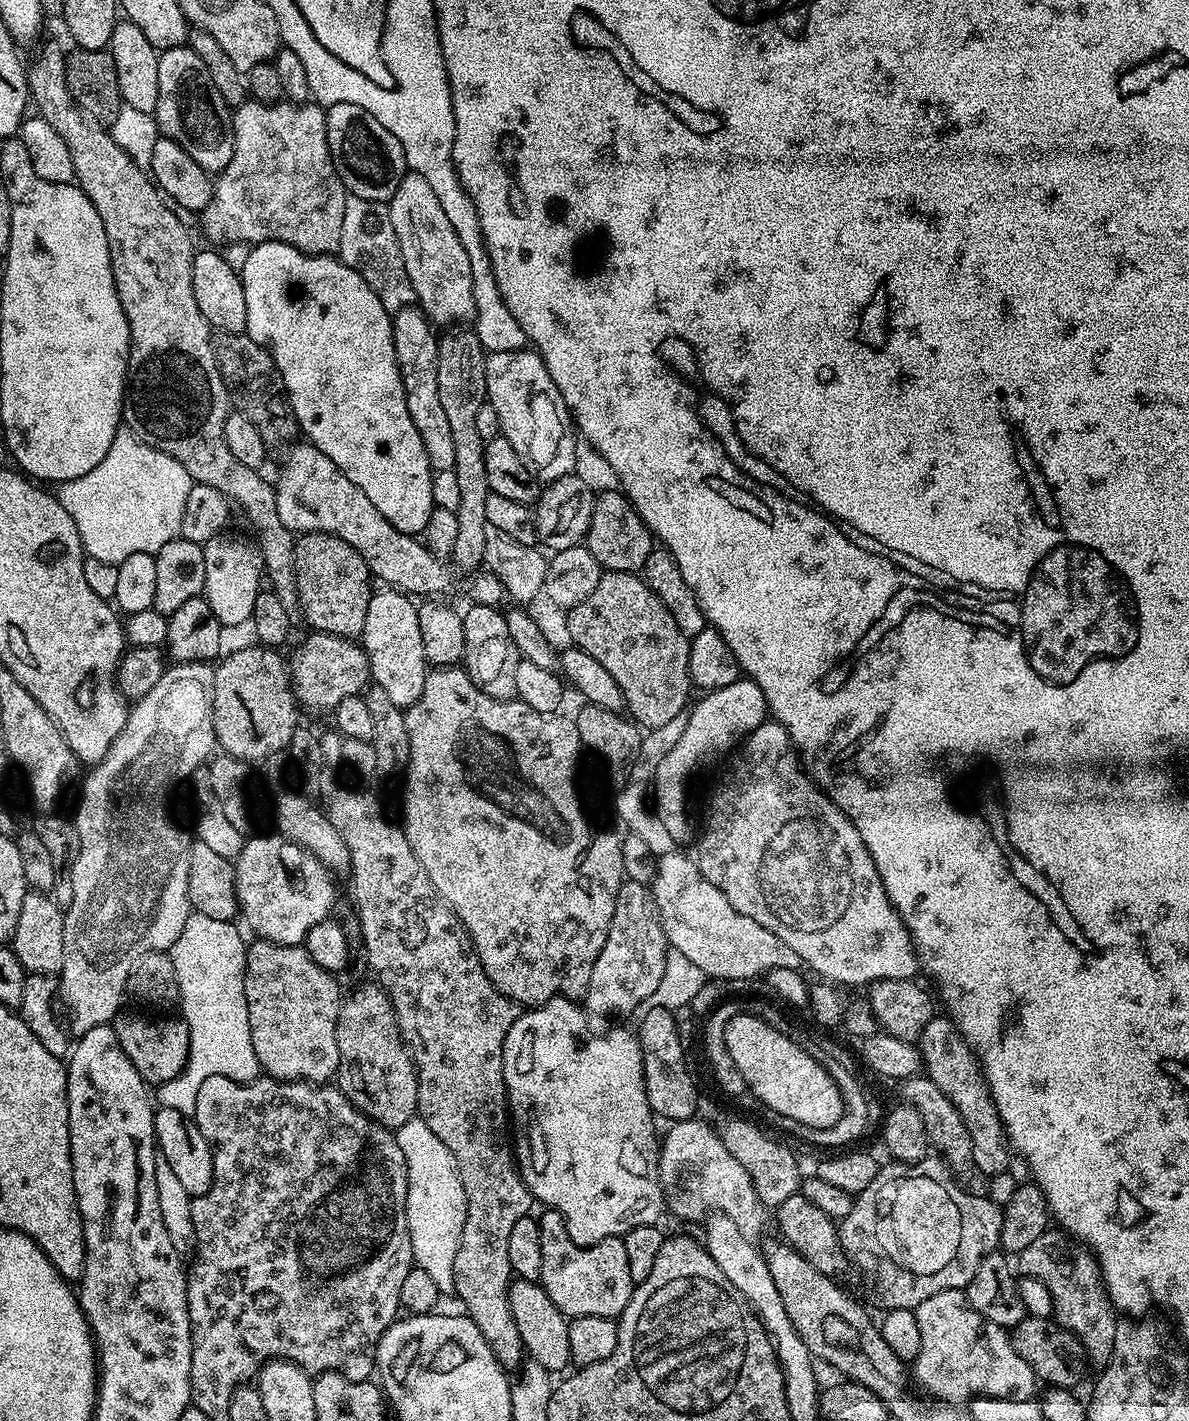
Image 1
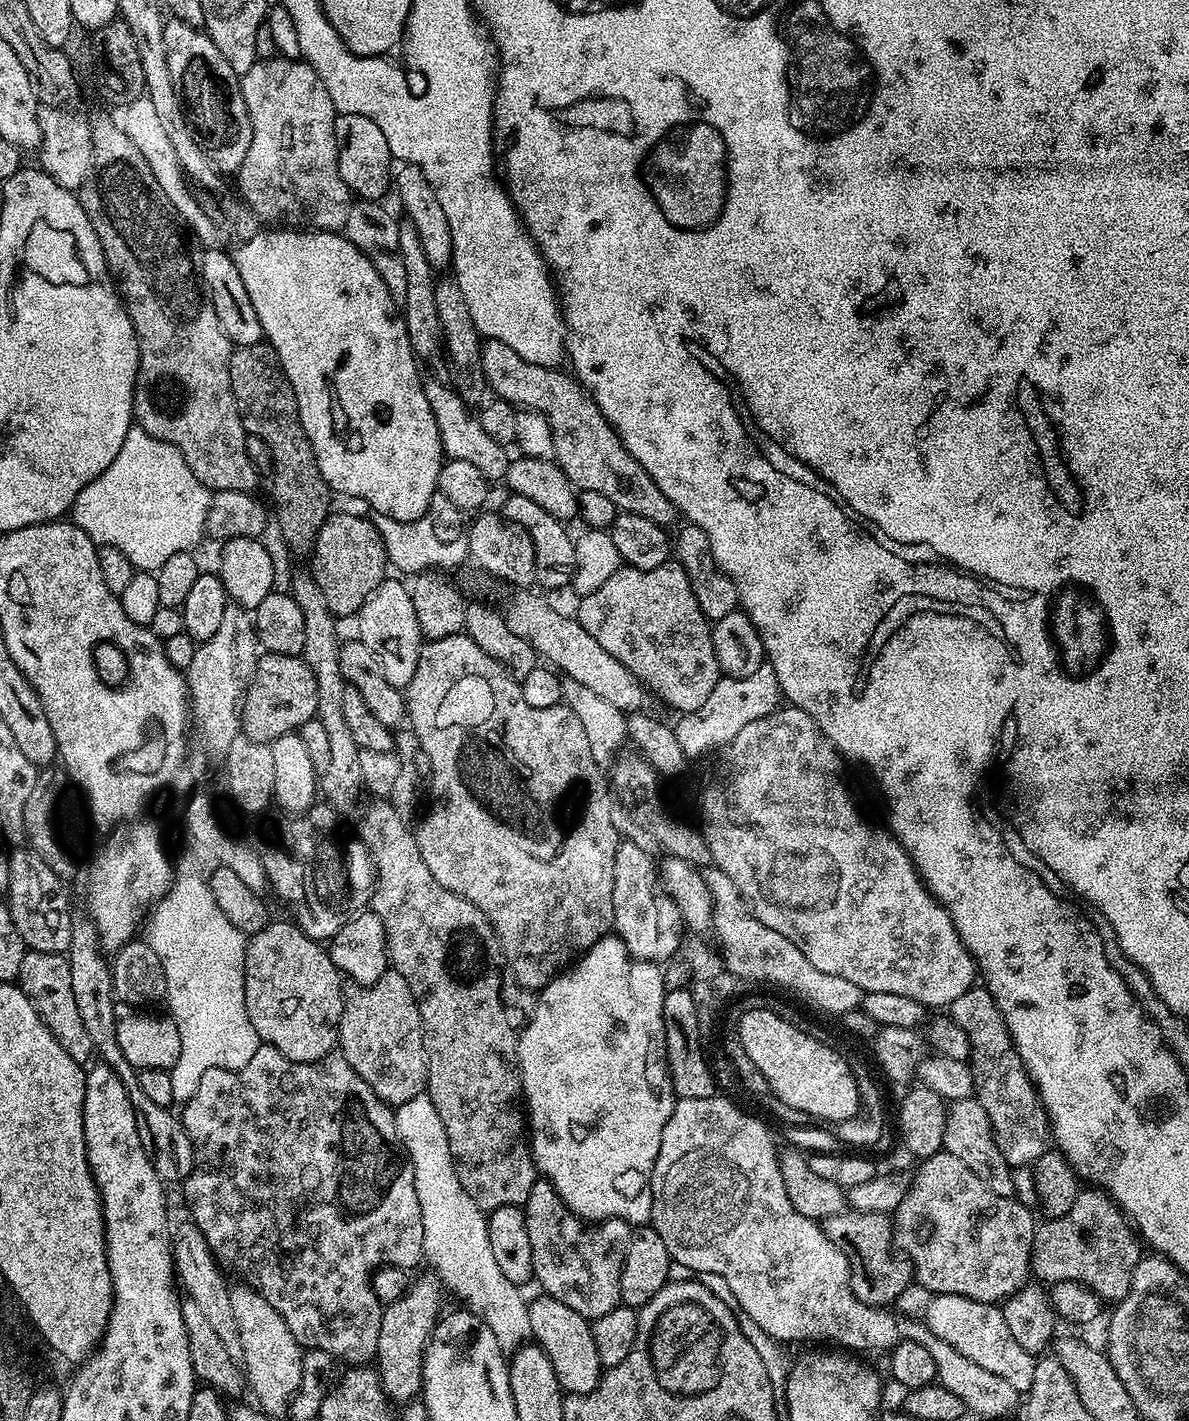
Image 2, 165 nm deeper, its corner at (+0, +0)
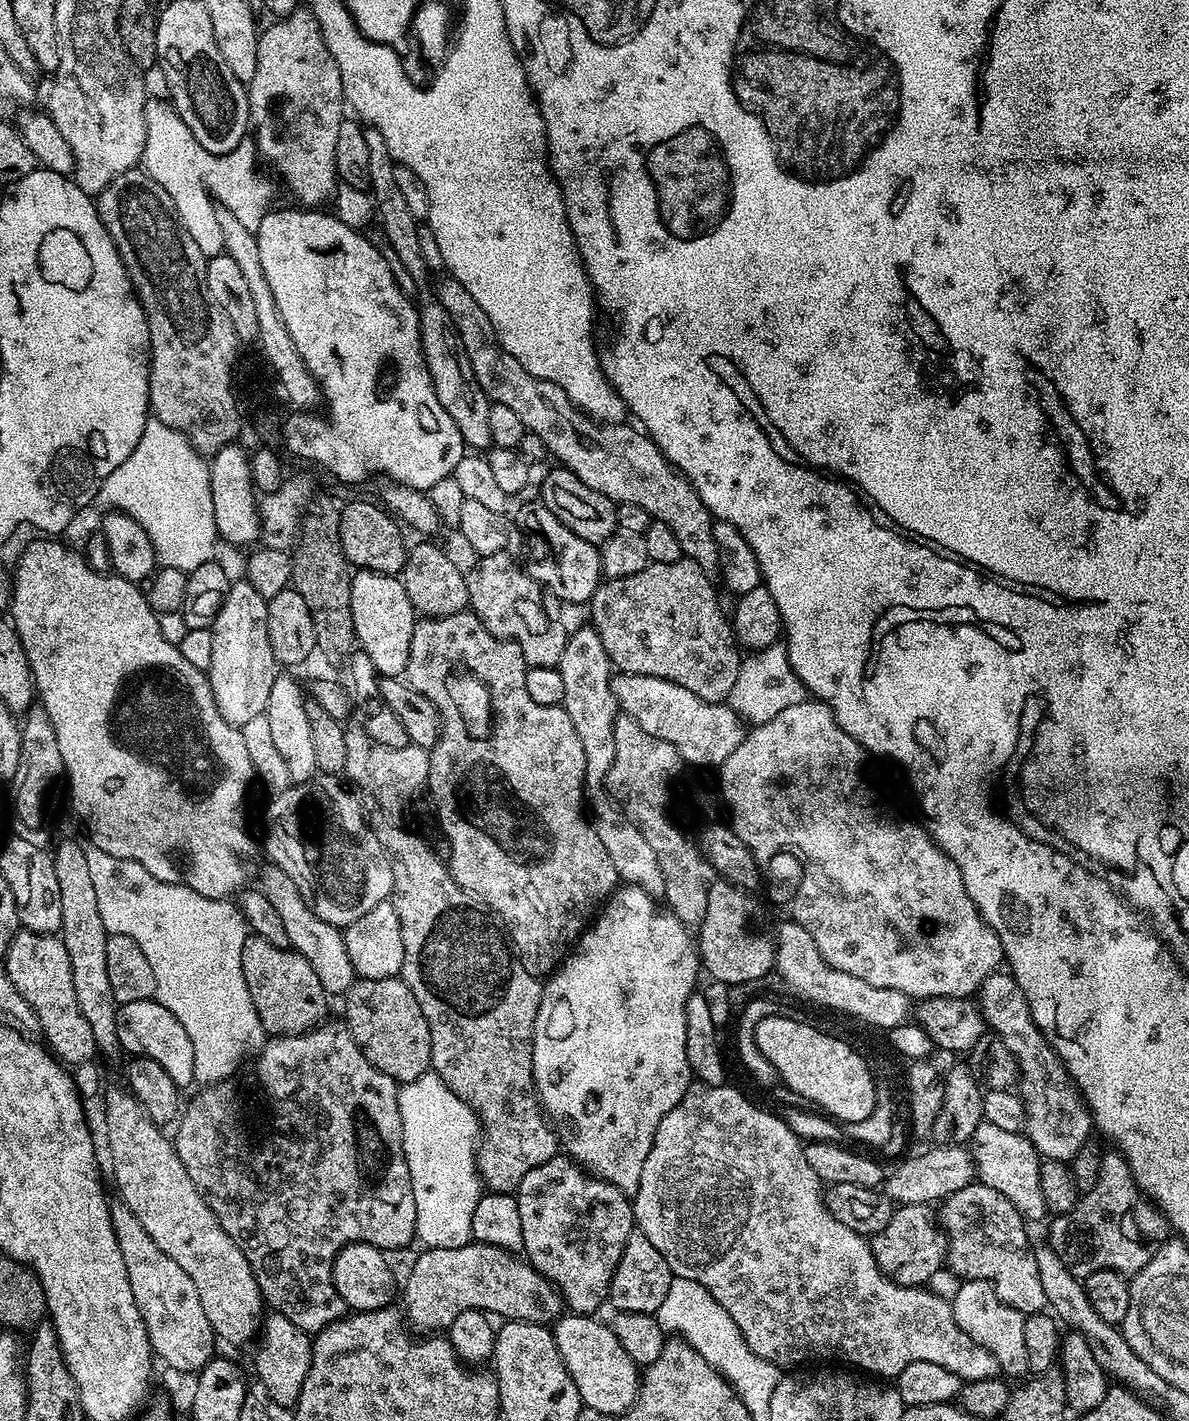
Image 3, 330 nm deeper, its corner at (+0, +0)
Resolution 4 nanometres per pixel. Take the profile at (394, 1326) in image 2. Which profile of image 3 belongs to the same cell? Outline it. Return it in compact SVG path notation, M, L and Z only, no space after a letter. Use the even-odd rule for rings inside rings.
M479 1242L461 1248L425 1247L423 1251L413 1262L408 1277L402 1280L402 1311L417 1333L436 1334L447 1330L458 1314L471 1308L493 1312L505 1321L521 1320L545 1326L559 1320L565 1311L559 1290L519 1255Z

